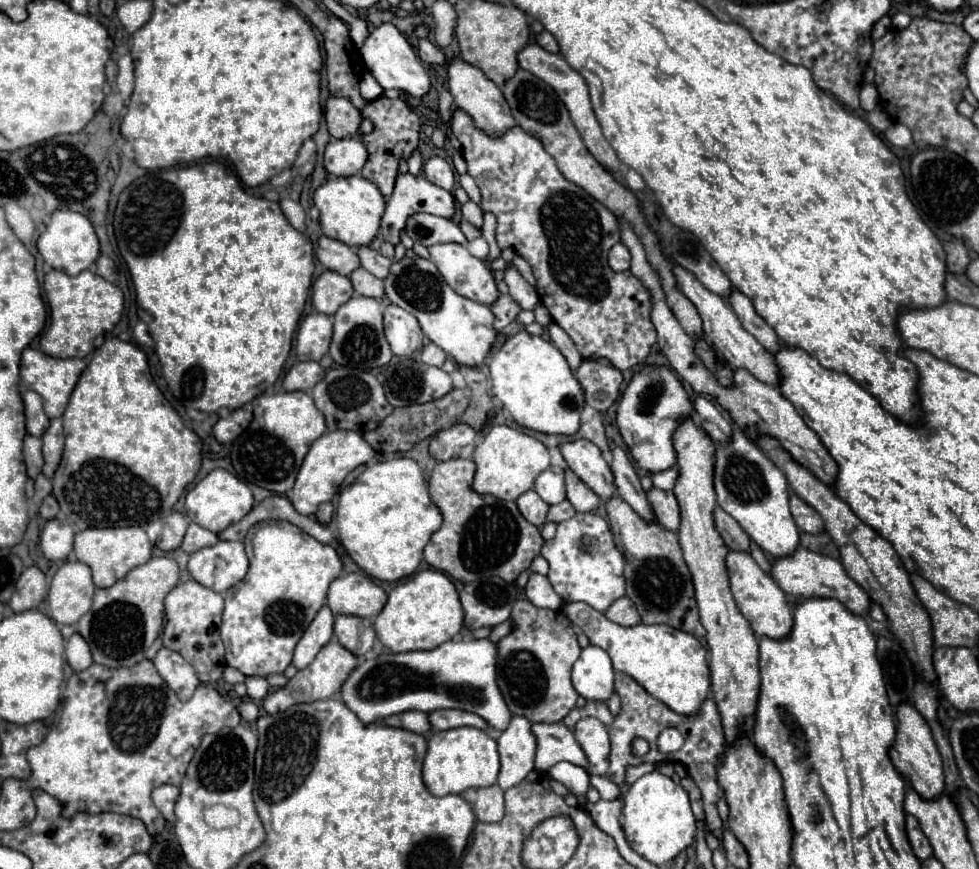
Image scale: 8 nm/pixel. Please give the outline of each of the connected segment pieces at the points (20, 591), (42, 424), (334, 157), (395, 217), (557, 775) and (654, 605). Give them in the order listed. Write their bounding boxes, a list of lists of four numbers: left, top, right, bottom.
[[9,567,47,613],[23,389,49,437],[325,139,365,177],[381,173,455,245],[549,763,589,797],[605,493,705,637]]

